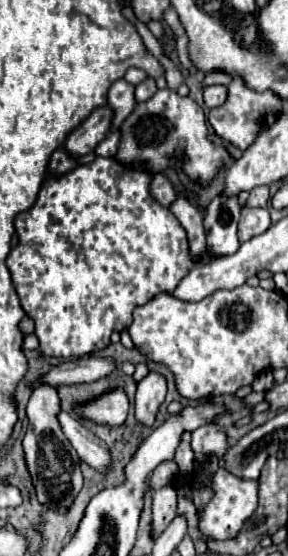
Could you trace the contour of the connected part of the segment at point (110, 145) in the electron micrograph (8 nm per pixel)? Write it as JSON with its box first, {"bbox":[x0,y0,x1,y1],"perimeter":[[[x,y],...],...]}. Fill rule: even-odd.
{"bbox":[94,131,120,157],"perimeter":[[[110,131],[106,135],[106,139],[94,149],[94,153],[102,155],[102,157],[114,157],[116,149],[118,149],[118,141],[120,141],[120,133],[118,131]]]}

